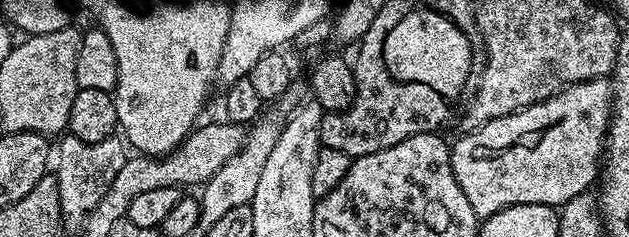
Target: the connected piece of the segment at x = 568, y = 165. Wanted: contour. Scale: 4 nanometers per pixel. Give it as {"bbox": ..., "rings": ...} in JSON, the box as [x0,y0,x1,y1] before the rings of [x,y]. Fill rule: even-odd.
{"bbox":[450,79,612,219],"rings":[[[599,79],[596,81],[581,81],[575,85],[569,85],[567,89],[562,89],[556,95],[544,99],[535,105],[529,105],[527,109],[516,111],[512,115],[504,115],[500,119],[492,119],[486,125],[479,125],[471,128],[470,133],[466,133],[458,142],[450,145],[450,162],[452,163],[452,175],[456,175],[456,183],[460,183],[460,191],[464,191],[464,196],[468,198],[468,203],[472,203],[472,211],[479,219],[485,219],[501,209],[512,207],[514,204],[548,204],[561,207],[568,203],[576,195],[587,192],[591,188],[590,184],[597,182],[600,177],[600,166],[604,161],[604,150],[606,148],[606,135],[610,128],[610,118],[612,116],[612,85],[609,80]]]}

